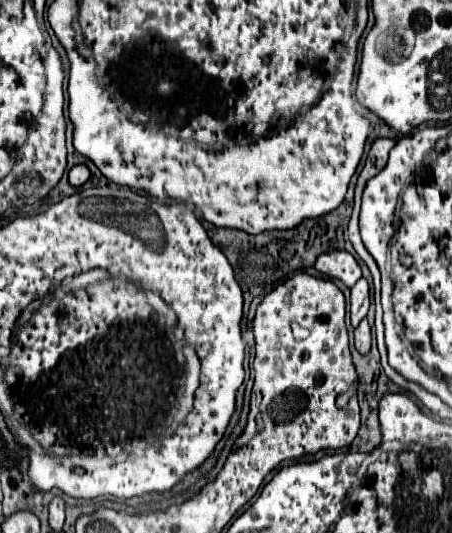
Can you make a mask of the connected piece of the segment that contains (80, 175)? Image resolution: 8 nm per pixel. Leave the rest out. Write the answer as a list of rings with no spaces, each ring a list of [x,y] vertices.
[[[74,165],[68,175],[70,175],[70,185],[74,185],[74,187],[80,187],[90,179],[90,171],[86,165]]]

